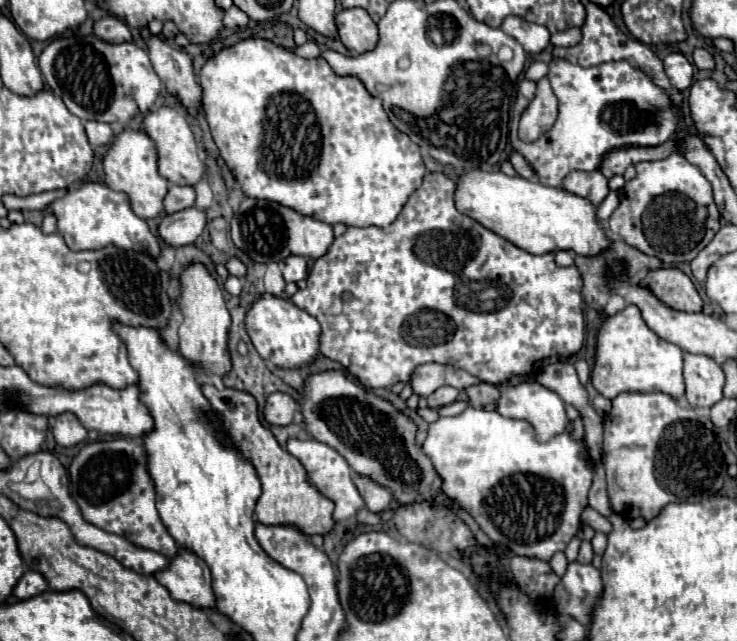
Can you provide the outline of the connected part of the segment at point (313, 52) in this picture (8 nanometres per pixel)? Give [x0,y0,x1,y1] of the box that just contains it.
[290,41,322,59]

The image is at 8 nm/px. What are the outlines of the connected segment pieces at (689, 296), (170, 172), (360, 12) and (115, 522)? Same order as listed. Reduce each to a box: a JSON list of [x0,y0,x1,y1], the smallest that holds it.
[[640,269,702,313],[142,105,204,185],[336,7,378,53],[70,439,178,557]]

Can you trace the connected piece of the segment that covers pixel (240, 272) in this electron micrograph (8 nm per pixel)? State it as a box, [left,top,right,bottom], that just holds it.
[226,257,246,279]

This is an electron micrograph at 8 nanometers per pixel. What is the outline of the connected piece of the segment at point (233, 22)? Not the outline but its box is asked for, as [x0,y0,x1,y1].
[224,5,250,29]

